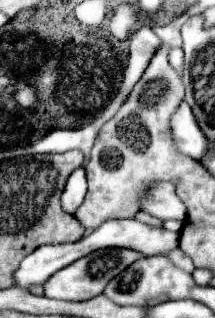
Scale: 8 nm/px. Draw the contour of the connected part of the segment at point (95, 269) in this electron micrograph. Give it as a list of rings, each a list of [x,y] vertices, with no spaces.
[[[106,248],[106,250],[96,250],[70,266],[58,270],[44,282],[44,296],[46,298],[56,298],[56,300],[90,300],[98,294],[104,292],[106,284],[116,278],[124,268],[128,268],[132,262],[142,258],[142,254],[126,250],[126,248]]]

